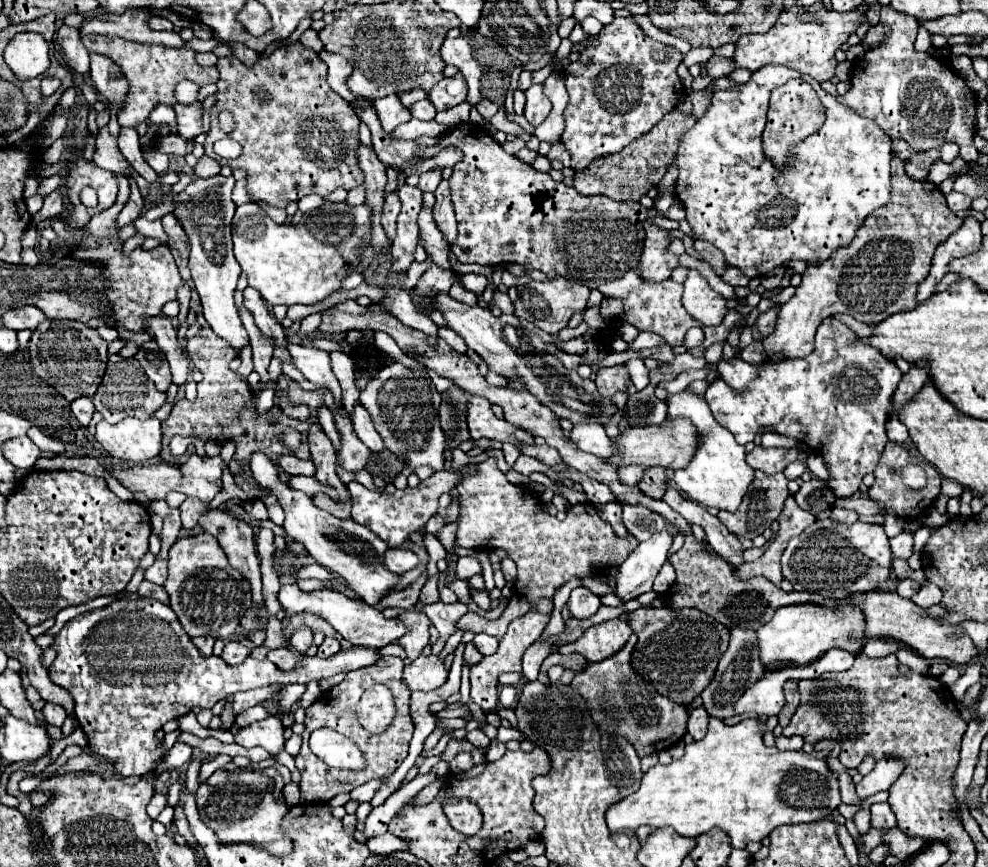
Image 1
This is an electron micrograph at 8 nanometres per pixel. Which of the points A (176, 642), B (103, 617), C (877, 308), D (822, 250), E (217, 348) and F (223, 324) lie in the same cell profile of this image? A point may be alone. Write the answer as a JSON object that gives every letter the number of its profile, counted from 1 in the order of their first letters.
{"A":1,"B":1,"C":2,"D":3,"E":4,"F":5}

